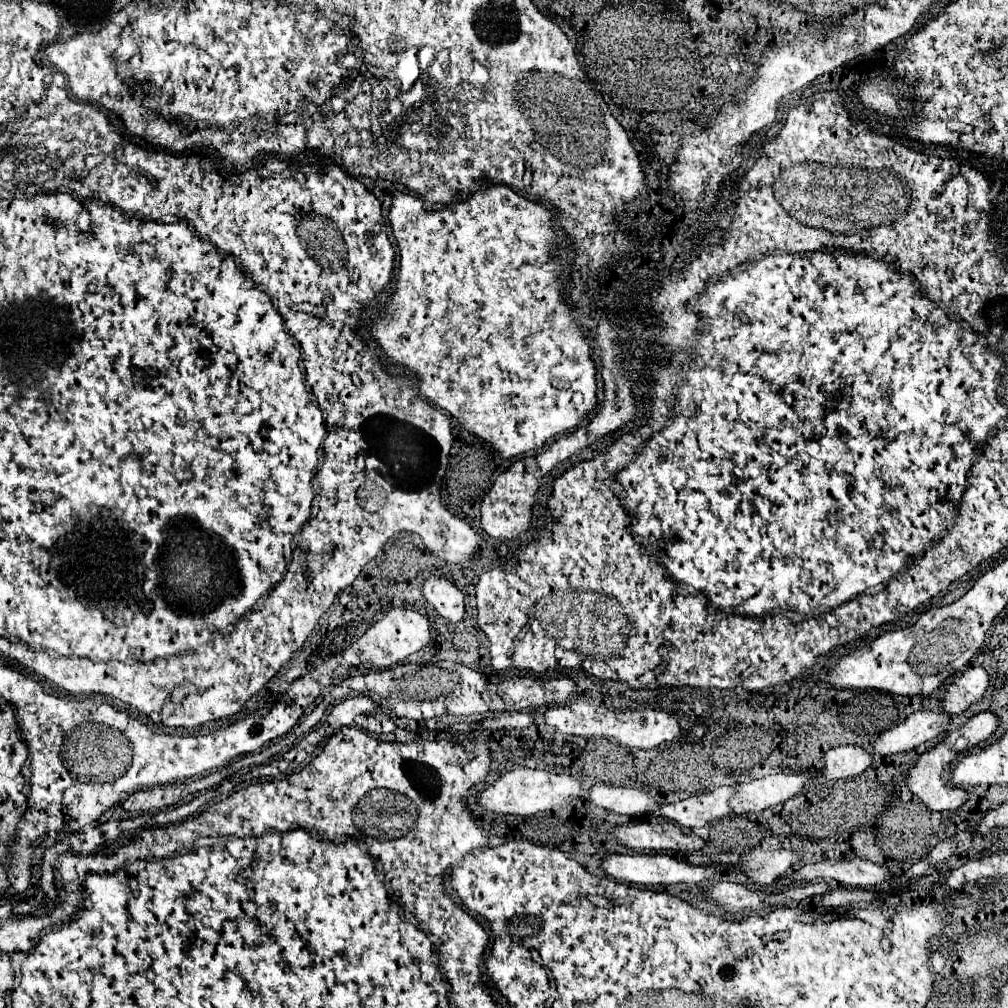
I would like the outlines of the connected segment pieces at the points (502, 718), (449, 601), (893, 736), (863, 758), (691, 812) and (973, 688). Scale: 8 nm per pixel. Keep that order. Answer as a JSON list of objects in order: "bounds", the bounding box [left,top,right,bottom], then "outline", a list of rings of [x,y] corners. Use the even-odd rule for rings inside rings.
[{"bounds":[482,712,533,730],"outline":[[[505,712],[496,718],[489,718],[482,722],[487,730],[510,730],[510,728],[527,728],[533,724],[532,714],[526,712]]]},{"bounds":[422,576,464,622],"outline":[[[430,576],[422,586],[424,598],[436,608],[440,616],[450,622],[458,622],[464,616],[464,594],[448,580]]]},{"bounds":[874,712,948,756],"outline":[[[914,712],[902,724],[882,732],[882,736],[874,742],[874,752],[882,756],[910,752],[928,740],[942,738],[946,732],[948,732],[948,714]]]},{"bounds":[816,746,872,782],"outline":[[[836,746],[824,754],[824,768],[816,782],[824,780],[848,780],[860,776],[872,764],[872,754],[862,746]]]},{"bounds":[656,786,732,828],"outline":[[[720,786],[712,792],[696,794],[682,802],[664,804],[656,810],[656,814],[678,822],[682,828],[700,828],[714,822],[714,818],[724,818],[730,814],[730,796],[732,786]]]},{"bounds":[942,666,990,714],"outline":[[[982,666],[968,668],[962,676],[946,686],[946,694],[942,700],[942,710],[948,714],[962,714],[972,704],[982,700],[990,686],[988,670]]]}]

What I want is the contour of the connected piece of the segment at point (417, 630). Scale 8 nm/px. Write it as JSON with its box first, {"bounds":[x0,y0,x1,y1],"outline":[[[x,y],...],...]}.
{"bounds":[352,608,430,668],"outline":[[[392,608],[384,618],[372,624],[372,628],[366,630],[366,634],[358,638],[352,644],[352,648],[366,648],[366,652],[370,652],[368,656],[370,666],[388,668],[392,664],[406,660],[410,654],[422,650],[424,646],[428,646],[428,642],[430,642],[430,626],[426,616],[422,616],[420,612],[412,612],[408,608]]]}

